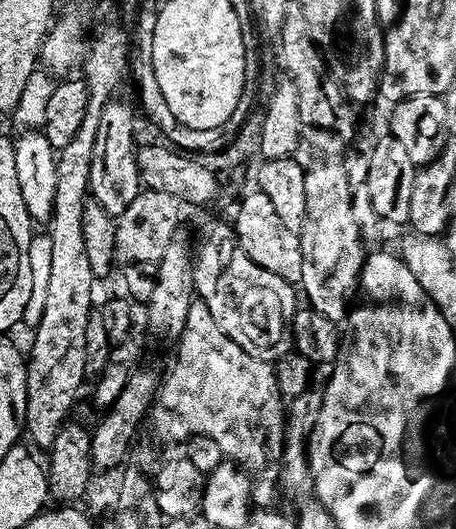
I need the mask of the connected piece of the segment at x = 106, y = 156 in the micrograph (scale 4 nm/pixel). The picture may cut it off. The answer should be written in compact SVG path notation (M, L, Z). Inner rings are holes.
M119 99L109 100L103 107L102 118L99 119L99 131L95 135L95 151L91 151L89 197L95 203L99 203L99 207L103 207L107 215L116 219L119 215L123 215L123 211L127 211L127 207L131 207L135 195L139 195L142 188L141 176L137 170L137 149L135 144L133 145L133 113Z

